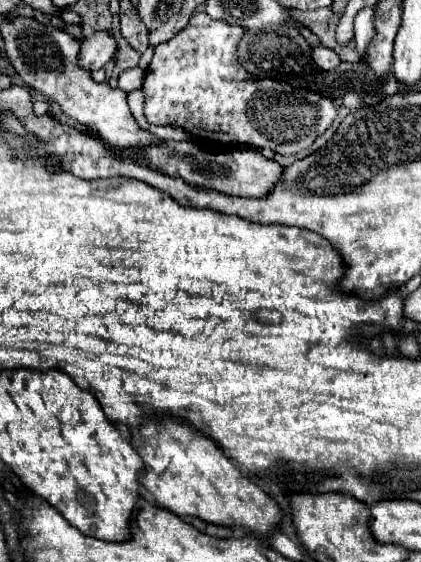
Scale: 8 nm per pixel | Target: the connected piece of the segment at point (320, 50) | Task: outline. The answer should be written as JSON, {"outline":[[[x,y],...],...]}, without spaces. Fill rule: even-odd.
{"outline":[[[316,46],[316,48],[312,48],[312,58],[314,58],[314,62],[316,62],[320,68],[338,68],[338,64],[342,62],[340,56],[338,56],[334,50],[326,48],[326,46]]]}

